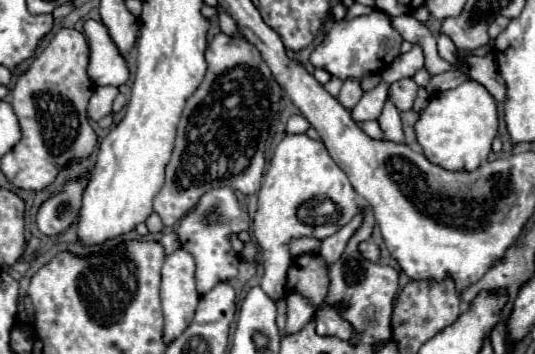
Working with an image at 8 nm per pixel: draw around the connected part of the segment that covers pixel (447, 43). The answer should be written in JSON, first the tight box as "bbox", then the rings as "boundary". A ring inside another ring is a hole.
{"bbox":[437,35,455,61],"boundary":[[[439,35],[439,39],[437,39],[437,51],[439,51],[439,55],[445,59],[445,61],[453,61],[453,57],[455,57],[455,45],[453,45],[453,41],[447,37],[447,35]]]}

